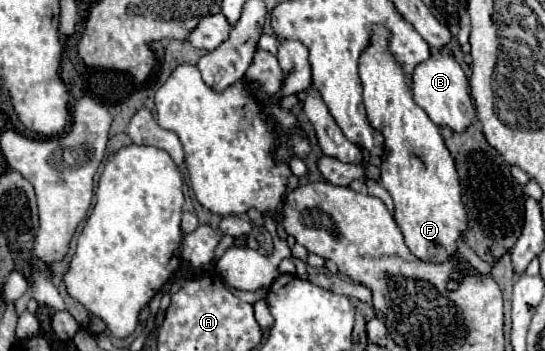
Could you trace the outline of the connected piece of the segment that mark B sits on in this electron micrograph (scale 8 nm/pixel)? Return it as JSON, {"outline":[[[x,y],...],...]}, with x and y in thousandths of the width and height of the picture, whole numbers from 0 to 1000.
{"outline":[[[818,134],[807,145],[796,145],[782,174],[763,185],[756,208],[756,271],[763,299],[774,305],[804,362],[826,362],[844,379],[873,345],[870,299],[859,259],[859,225],[848,191],[840,185],[837,162]]]}

